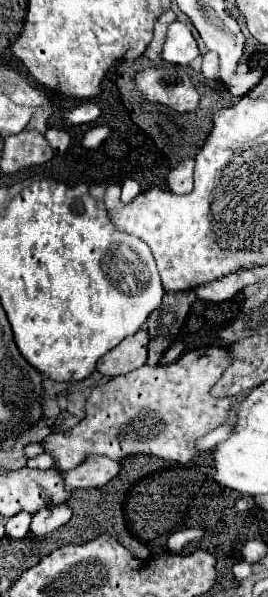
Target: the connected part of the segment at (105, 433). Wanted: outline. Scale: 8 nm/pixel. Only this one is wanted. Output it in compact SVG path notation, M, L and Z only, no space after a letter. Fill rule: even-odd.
M207 347L207 349L191 349L179 361L169 365L143 365L127 375L119 375L109 379L107 383L93 389L87 399L87 415L67 433L51 433L45 437L47 453L57 457L55 467L59 471L71 471L79 467L91 455L105 455L113 461L123 461L131 455L155 455L175 463L189 463L199 455L195 447L197 439L223 425L231 413L233 397L215 399L211 395L211 387L217 383L221 373L231 365L233 353L225 347Z

